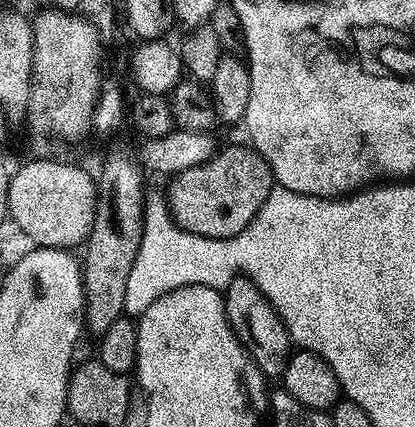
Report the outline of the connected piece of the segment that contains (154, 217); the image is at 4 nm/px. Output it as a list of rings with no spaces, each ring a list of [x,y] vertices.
[[[149,192],[145,196],[142,243],[138,247],[138,259],[134,259],[134,267],[130,267],[130,279],[126,282],[125,314],[142,314],[150,303],[180,287],[205,285],[223,291],[239,276],[241,274],[236,269],[234,259],[234,238],[219,241],[181,229],[172,217],[167,196],[163,192]]]

